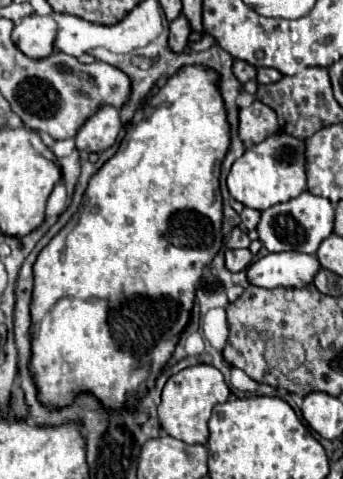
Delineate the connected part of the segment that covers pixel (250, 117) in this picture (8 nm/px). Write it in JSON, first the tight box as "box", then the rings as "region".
{"box":[238,100,278,144],"region":[[[254,100],[248,108],[240,110],[238,134],[246,144],[258,144],[278,130],[276,112],[260,100]]]}

